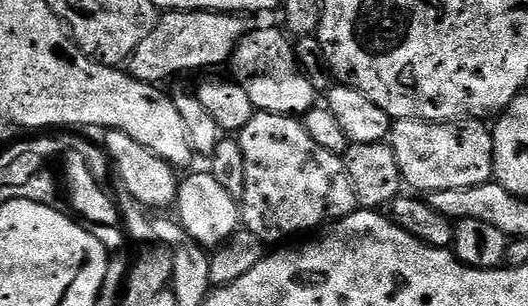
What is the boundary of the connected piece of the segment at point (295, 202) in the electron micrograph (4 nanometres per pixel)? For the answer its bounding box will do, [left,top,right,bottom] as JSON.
[239,111,358,245]

